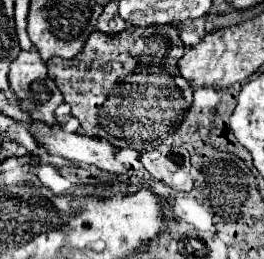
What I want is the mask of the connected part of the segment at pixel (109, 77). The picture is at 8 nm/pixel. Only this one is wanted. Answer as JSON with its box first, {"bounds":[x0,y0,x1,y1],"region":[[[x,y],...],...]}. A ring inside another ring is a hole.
{"bounds":[48,25,192,149],"region":[[[174,25],[166,27],[126,27],[116,35],[92,31],[82,51],[72,59],[52,57],[48,61],[48,73],[56,81],[64,95],[64,101],[72,107],[72,115],[80,121],[82,129],[90,137],[108,141],[114,147],[148,149],[162,141],[164,135],[178,129],[186,111],[192,105],[190,83],[178,73],[178,59],[184,55],[184,45]]]}

